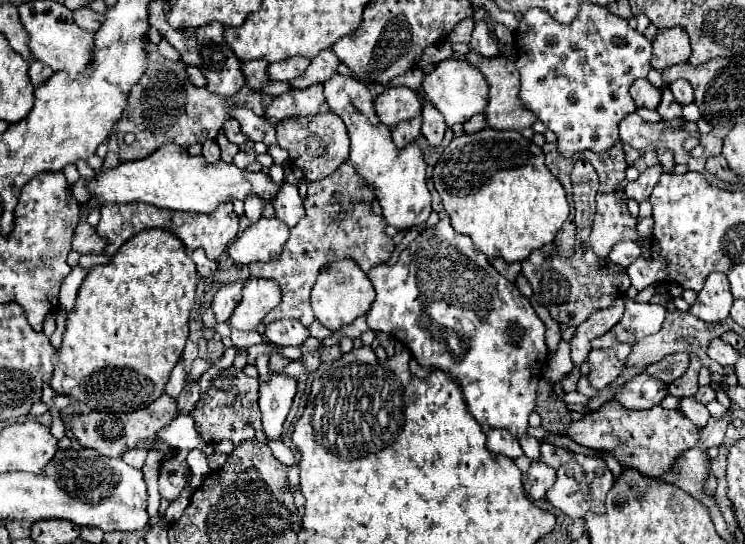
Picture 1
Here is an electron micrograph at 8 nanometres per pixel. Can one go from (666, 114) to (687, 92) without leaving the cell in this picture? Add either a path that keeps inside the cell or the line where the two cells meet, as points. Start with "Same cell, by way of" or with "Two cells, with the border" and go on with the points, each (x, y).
Two cells, with the border (668, 85), (669, 89), (673, 92), (675, 99), (682, 106)

